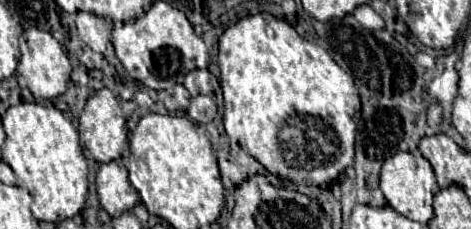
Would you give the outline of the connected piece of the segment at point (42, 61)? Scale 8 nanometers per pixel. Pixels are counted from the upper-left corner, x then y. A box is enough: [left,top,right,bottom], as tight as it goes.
[18,27,72,99]

